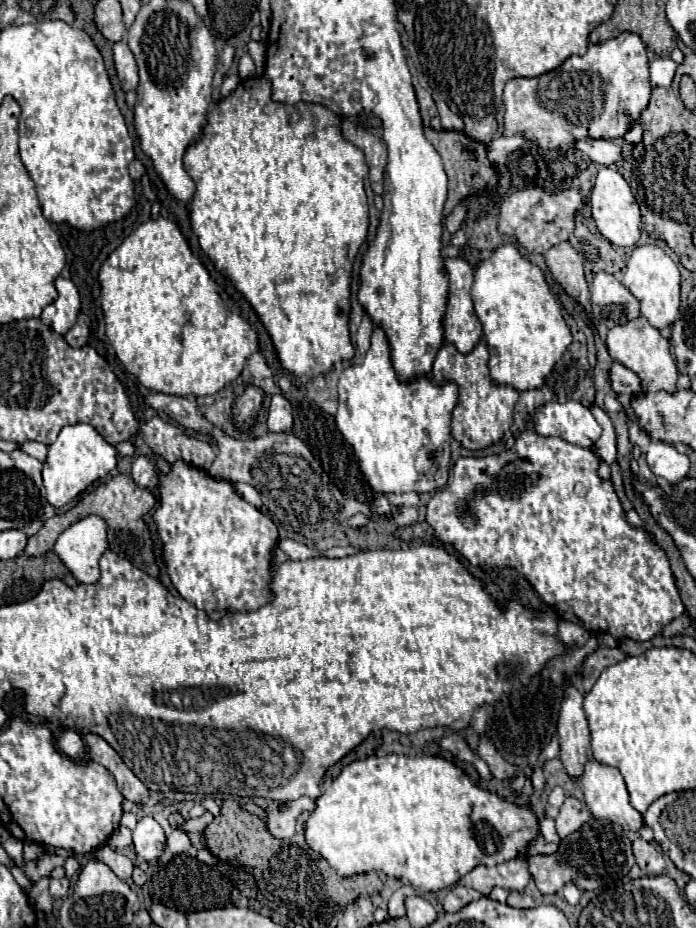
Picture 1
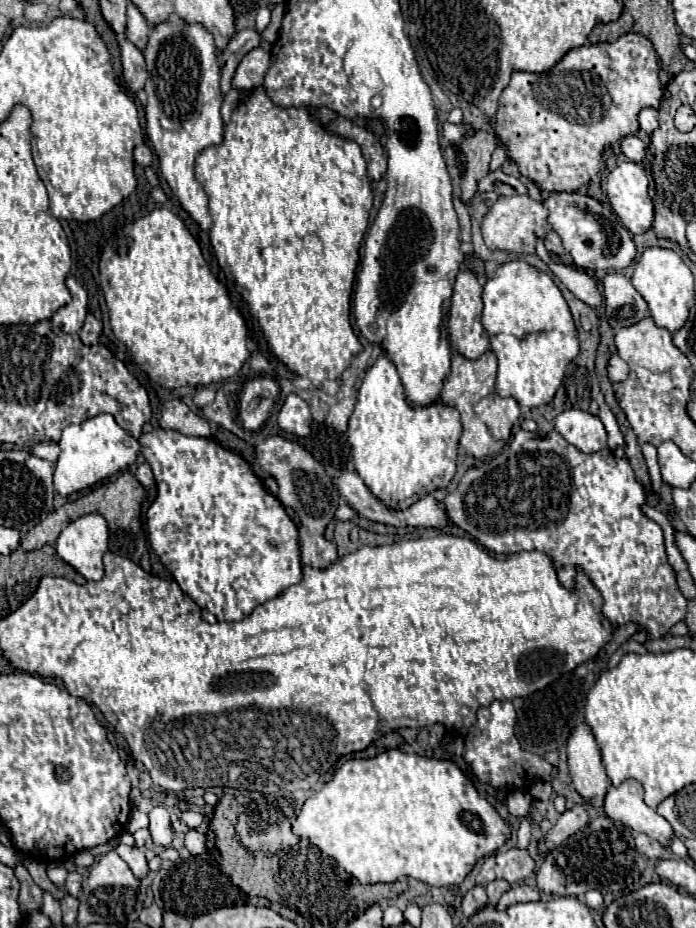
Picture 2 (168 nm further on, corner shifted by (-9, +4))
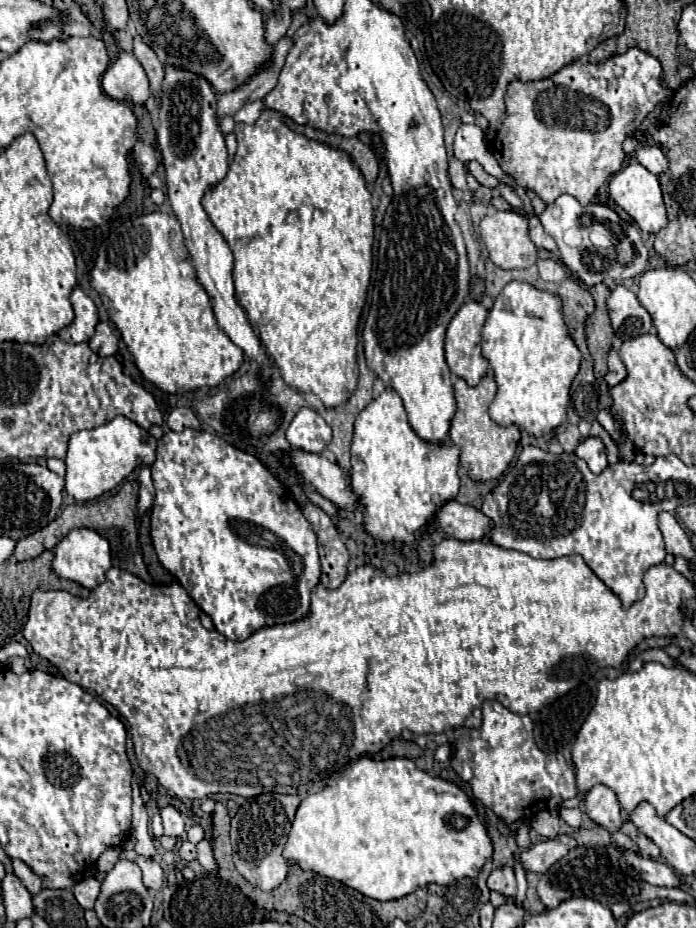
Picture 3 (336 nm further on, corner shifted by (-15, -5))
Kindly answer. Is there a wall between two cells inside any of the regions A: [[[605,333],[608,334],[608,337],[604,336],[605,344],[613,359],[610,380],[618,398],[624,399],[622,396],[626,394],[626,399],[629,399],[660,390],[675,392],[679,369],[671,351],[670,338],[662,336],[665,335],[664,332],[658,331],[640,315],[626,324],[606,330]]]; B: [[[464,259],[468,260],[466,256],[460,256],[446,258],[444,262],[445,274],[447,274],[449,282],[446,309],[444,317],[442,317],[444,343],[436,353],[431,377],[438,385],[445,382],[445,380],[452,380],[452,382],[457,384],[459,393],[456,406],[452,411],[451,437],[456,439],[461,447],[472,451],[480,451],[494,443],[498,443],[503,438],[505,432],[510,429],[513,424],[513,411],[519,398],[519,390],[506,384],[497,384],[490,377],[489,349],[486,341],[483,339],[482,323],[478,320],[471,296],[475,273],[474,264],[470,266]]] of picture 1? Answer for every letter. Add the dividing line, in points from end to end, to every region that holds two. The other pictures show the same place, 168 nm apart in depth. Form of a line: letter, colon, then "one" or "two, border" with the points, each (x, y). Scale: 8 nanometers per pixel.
A: two, border (613, 361), (619, 361), (639, 377), (641, 394)
B: two, border (482, 339), (466, 352), (459, 351), (449, 342), (444, 342)

